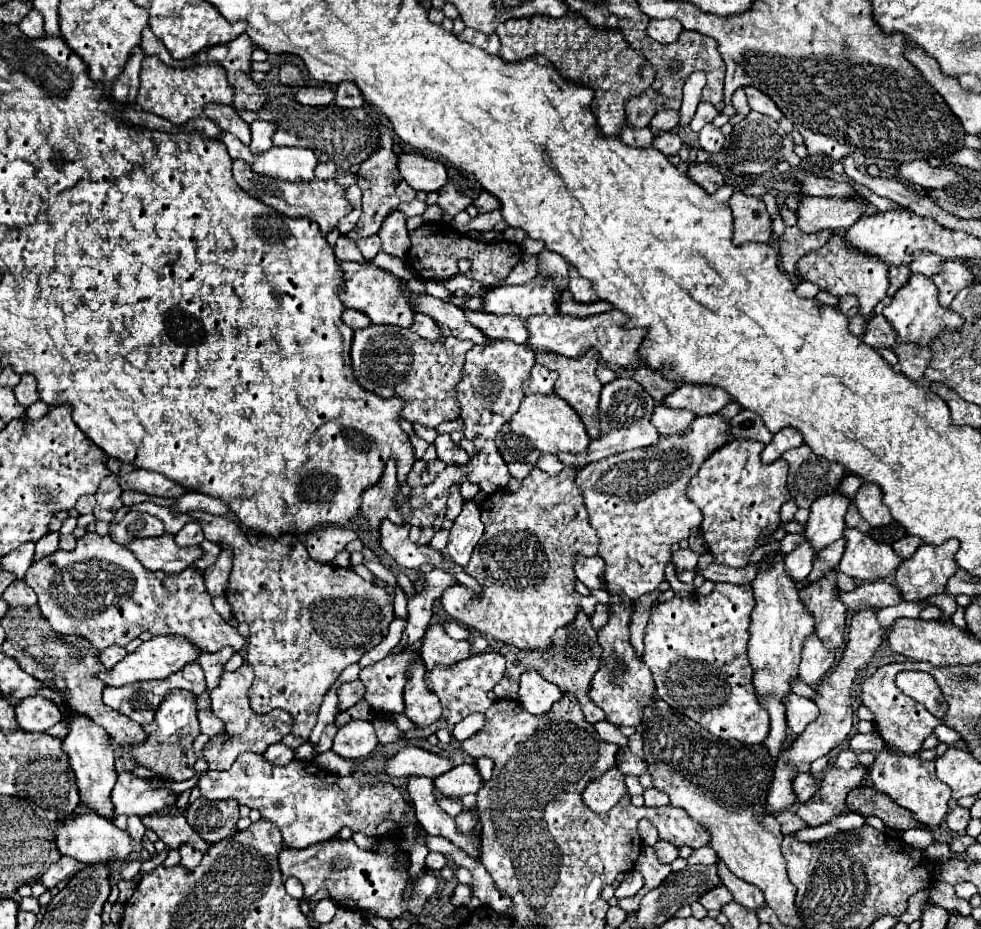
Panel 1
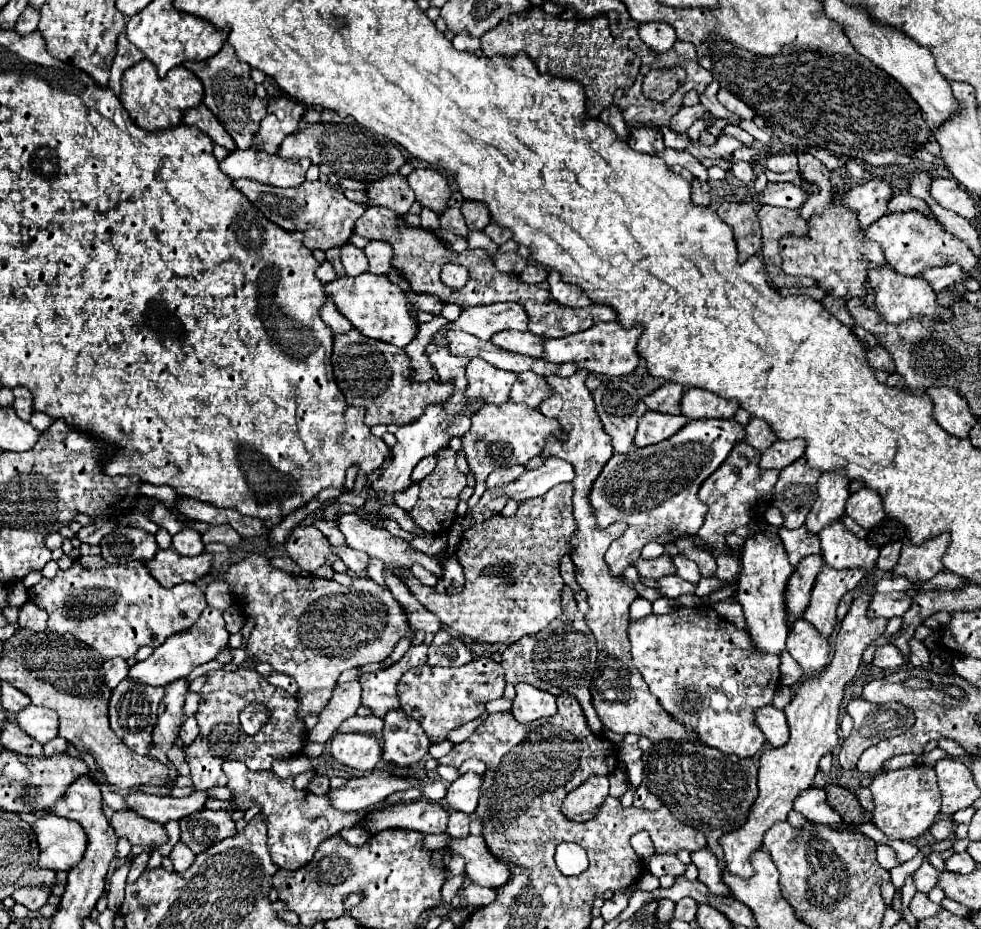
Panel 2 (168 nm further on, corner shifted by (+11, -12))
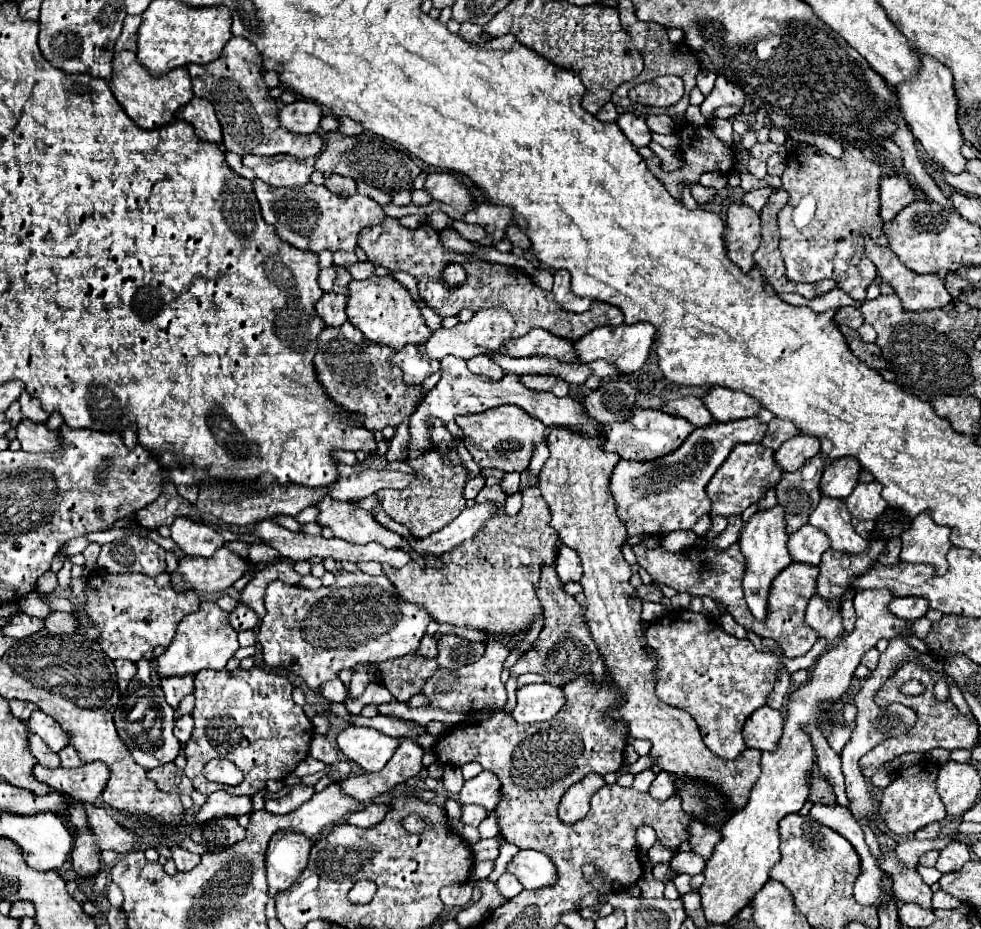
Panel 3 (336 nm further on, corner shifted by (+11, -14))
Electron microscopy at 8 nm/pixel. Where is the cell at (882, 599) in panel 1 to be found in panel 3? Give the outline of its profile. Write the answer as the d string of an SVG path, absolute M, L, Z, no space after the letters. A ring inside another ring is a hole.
M893 598L889 602L889 612L903 620L917 620L925 616L929 602L925 598Z

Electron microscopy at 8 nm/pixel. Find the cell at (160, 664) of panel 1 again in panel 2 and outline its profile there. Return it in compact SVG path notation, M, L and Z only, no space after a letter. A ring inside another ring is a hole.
M207 606L201 612L201 618L189 630L169 636L167 642L163 646L155 648L155 652L147 660L137 662L135 666L131 666L129 678L139 680L141 684L149 684L149 686L167 686L173 680L189 676L189 672L193 668L201 666L209 660L215 660L217 654L223 652L227 646L229 646L229 632L225 628L223 614L221 614L221 610L217 610L213 606Z

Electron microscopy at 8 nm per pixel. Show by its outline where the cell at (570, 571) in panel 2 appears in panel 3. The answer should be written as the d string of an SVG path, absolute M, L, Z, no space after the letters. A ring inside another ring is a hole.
M561 546L559 554L557 554L557 564L555 564L557 576L563 584L567 582L579 582L581 580L581 562L577 552L573 552L571 548Z

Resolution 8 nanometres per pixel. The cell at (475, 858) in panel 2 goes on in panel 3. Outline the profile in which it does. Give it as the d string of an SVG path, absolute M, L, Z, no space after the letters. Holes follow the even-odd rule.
M519 850L519 854L507 864L507 872L517 876L527 890L549 886L557 878L557 868L549 856L535 850Z

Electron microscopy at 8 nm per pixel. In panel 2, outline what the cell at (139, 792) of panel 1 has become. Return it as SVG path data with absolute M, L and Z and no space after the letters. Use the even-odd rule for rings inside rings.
M195 792L187 798L161 798L161 796L149 796L149 794L129 794L125 800L129 804L129 808L133 812L137 812L139 816L145 816L147 820L153 820L153 822L169 822L169 820L175 820L179 822L181 818L197 812L197 810L203 810L207 800L209 800L209 792Z

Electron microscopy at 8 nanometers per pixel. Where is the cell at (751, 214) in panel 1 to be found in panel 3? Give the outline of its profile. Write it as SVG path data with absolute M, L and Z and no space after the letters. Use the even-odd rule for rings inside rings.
M731 204L727 210L727 254L729 258L749 272L755 266L753 254L761 242L761 220L747 204Z

